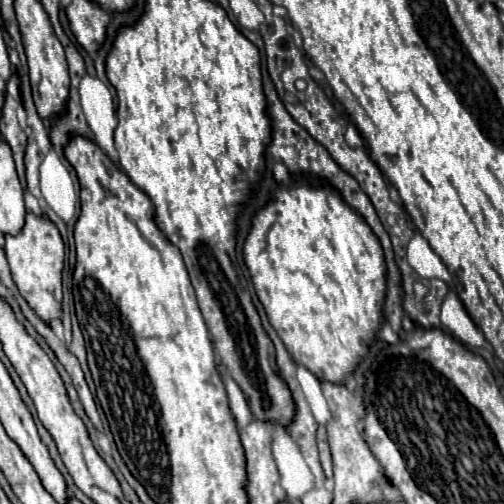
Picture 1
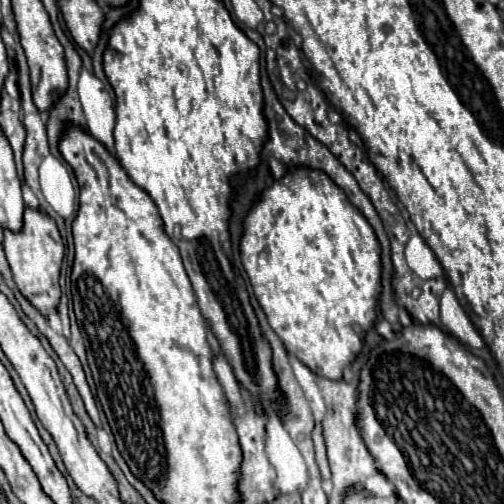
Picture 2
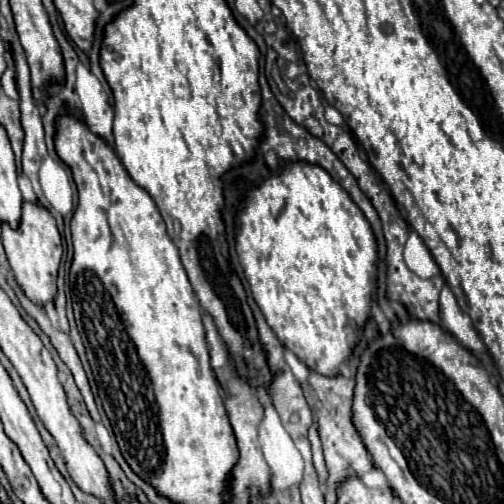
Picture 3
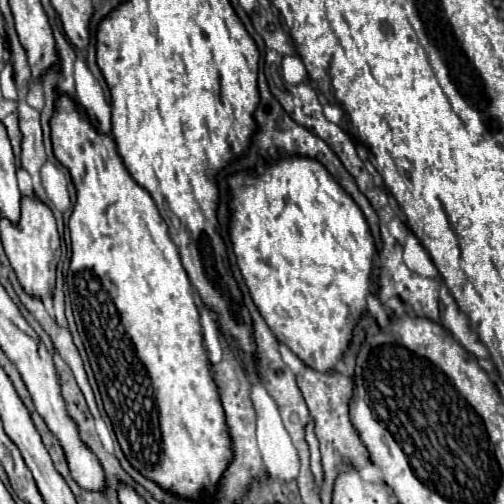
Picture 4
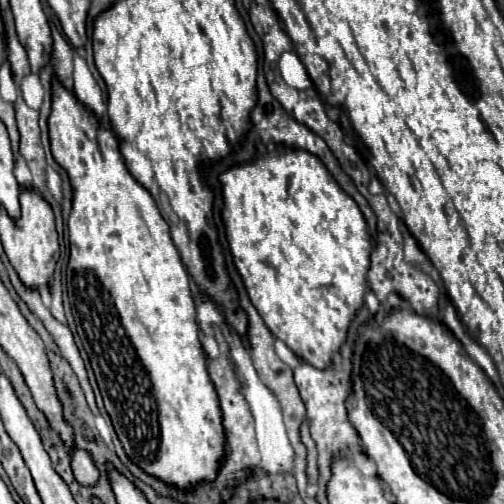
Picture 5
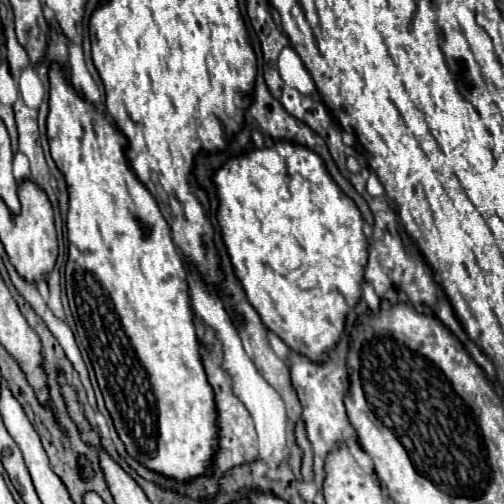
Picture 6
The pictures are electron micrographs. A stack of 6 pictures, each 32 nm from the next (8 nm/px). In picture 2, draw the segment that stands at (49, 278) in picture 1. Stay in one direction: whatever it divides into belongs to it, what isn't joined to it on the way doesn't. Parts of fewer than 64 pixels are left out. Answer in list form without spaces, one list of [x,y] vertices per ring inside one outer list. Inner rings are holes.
[[[26,208],[24,212],[24,226],[20,232],[4,232],[4,252],[14,276],[14,282],[18,290],[24,294],[24,298],[42,314],[48,316],[50,312],[58,310],[60,302],[60,268],[64,260],[64,244],[60,238],[60,232],[56,228],[56,222],[44,214]]]

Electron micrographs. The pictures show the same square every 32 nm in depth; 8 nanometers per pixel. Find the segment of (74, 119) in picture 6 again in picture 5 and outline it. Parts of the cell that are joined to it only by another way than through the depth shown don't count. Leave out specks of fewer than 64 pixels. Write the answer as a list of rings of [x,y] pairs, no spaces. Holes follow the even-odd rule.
[[[54,82],[54,88],[52,88],[52,114],[48,118],[48,128],[50,128],[50,146],[52,146],[54,160],[68,172],[68,178],[70,178],[70,184],[74,190],[72,212],[68,218],[68,232],[70,232],[70,262],[68,262],[68,272],[66,272],[68,298],[72,304],[72,314],[76,320],[78,336],[80,336],[82,346],[90,358],[98,388],[104,398],[104,408],[114,424],[114,430],[118,434],[118,440],[124,446],[126,456],[138,468],[142,468],[146,474],[162,480],[164,484],[170,484],[170,486],[190,492],[202,482],[216,480],[216,476],[220,472],[220,464],[226,456],[226,436],[224,436],[224,426],[222,426],[222,412],[220,412],[220,402],[218,402],[214,384],[212,384],[208,370],[206,370],[206,354],[204,354],[200,334],[198,334],[200,326],[196,320],[196,304],[194,304],[194,296],[190,290],[190,276],[180,260],[180,254],[176,252],[176,246],[172,244],[168,224],[160,216],[156,202],[152,200],[152,196],[148,196],[148,190],[144,186],[140,186],[132,178],[132,174],[128,172],[124,158],[118,150],[118,138],[114,136],[114,132],[102,128],[100,120],[82,102],[78,102],[78,98],[72,92],[68,92],[60,82]]]

